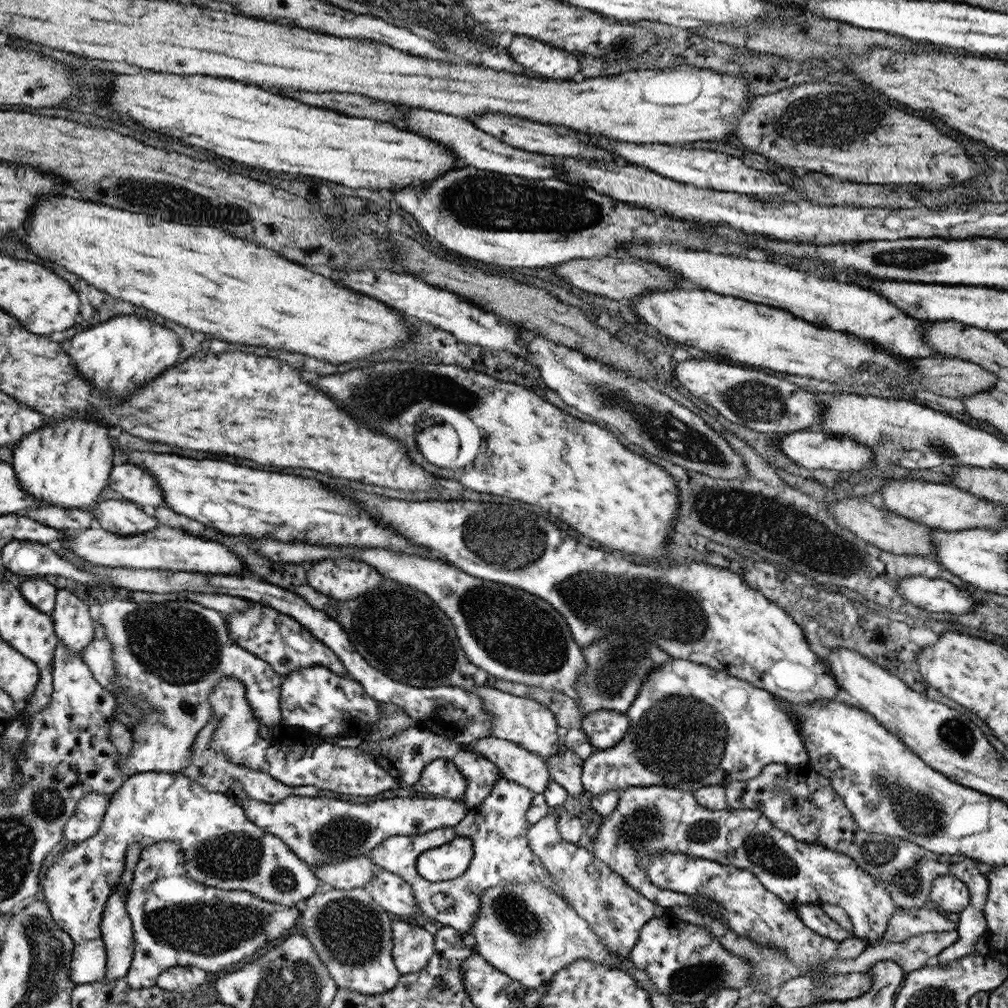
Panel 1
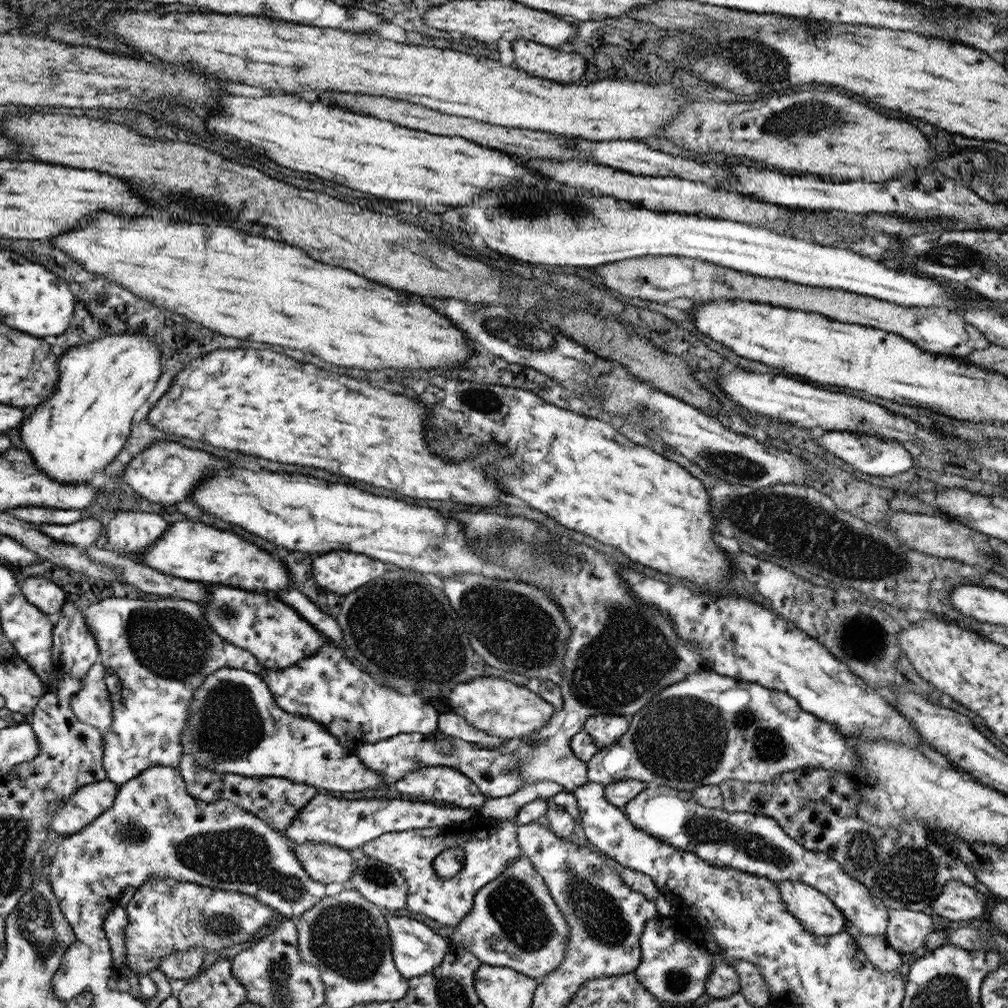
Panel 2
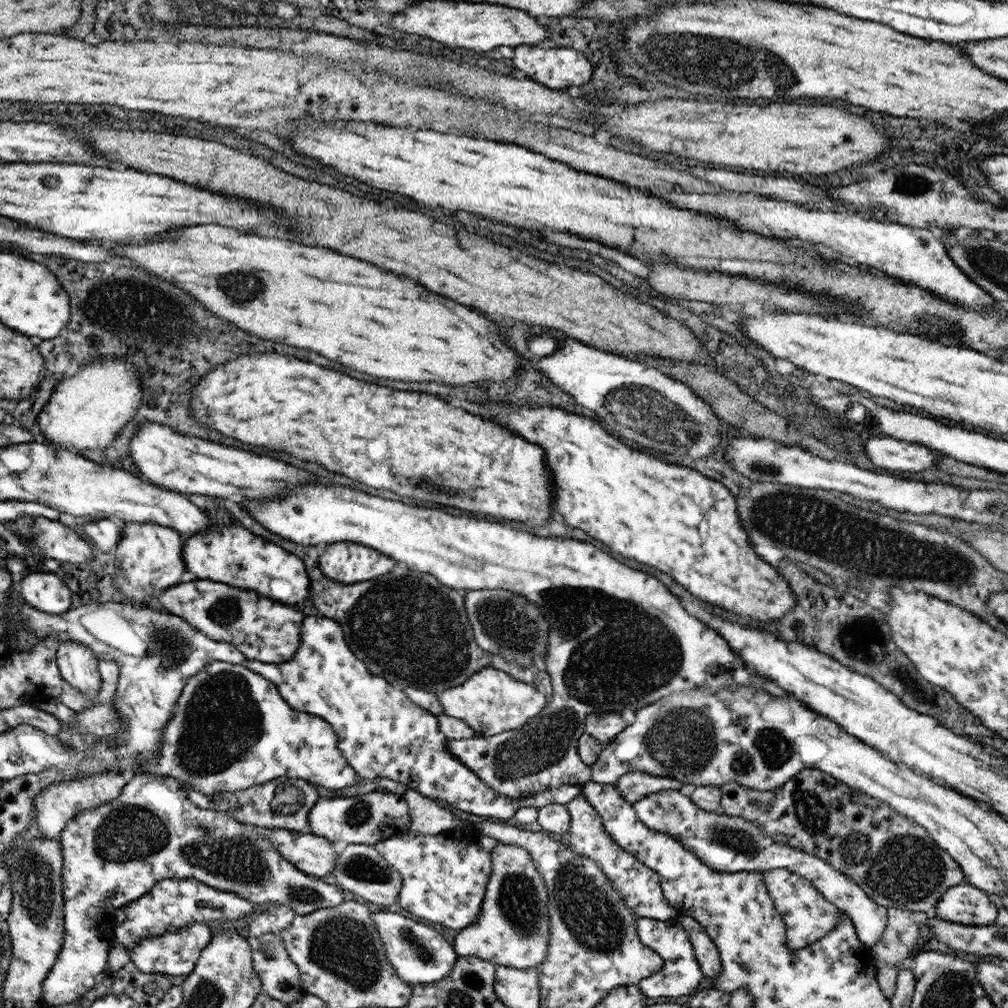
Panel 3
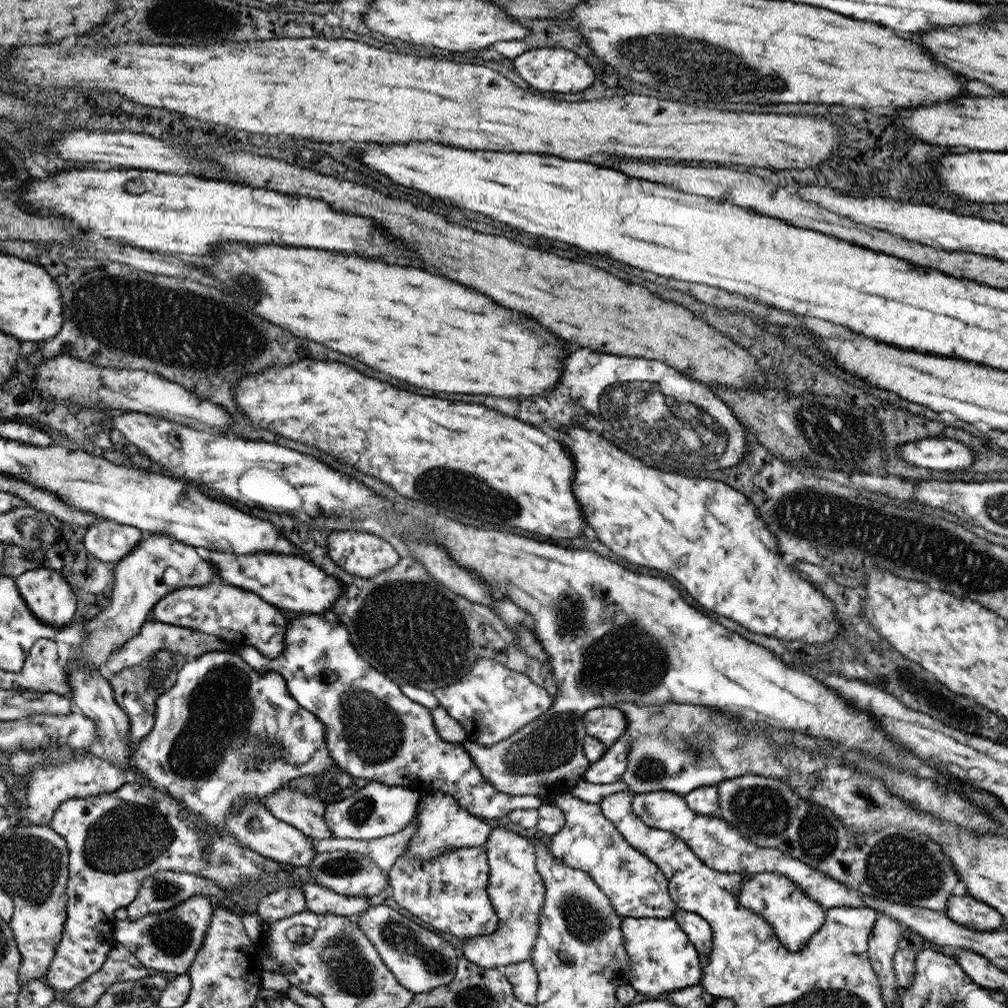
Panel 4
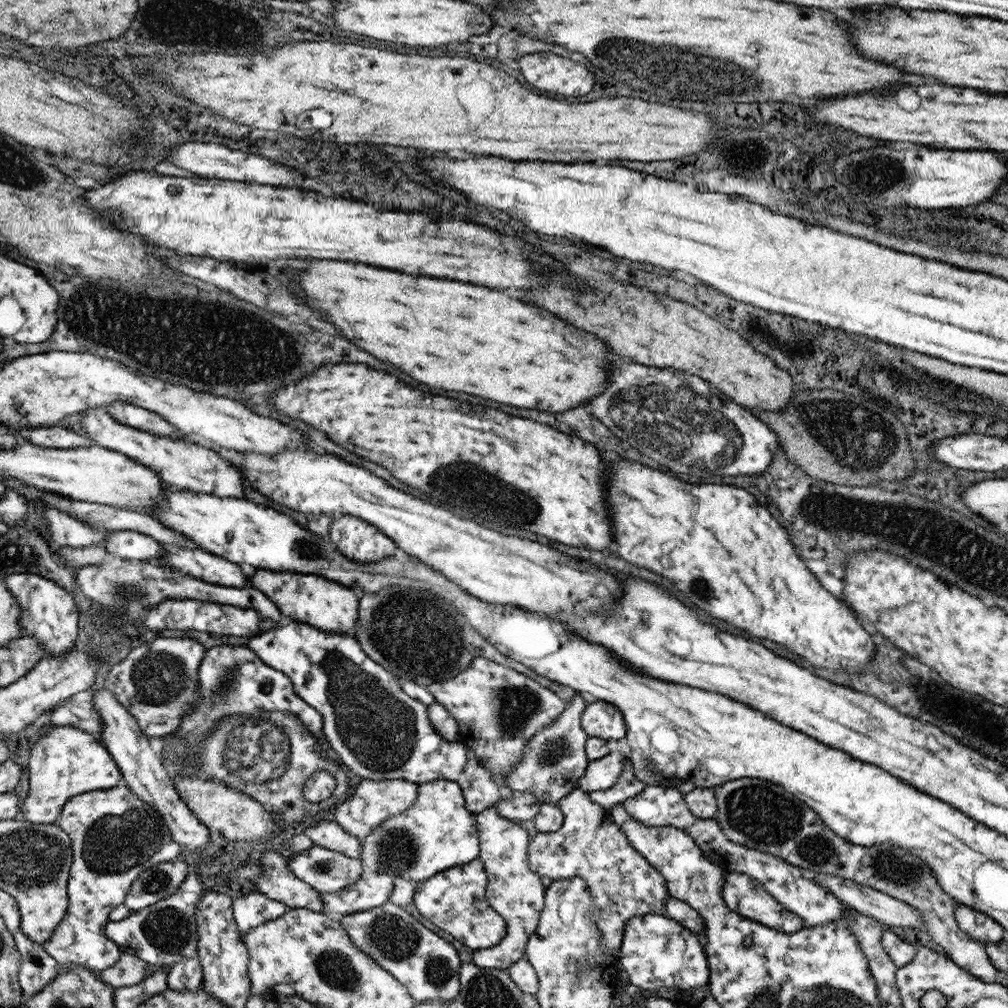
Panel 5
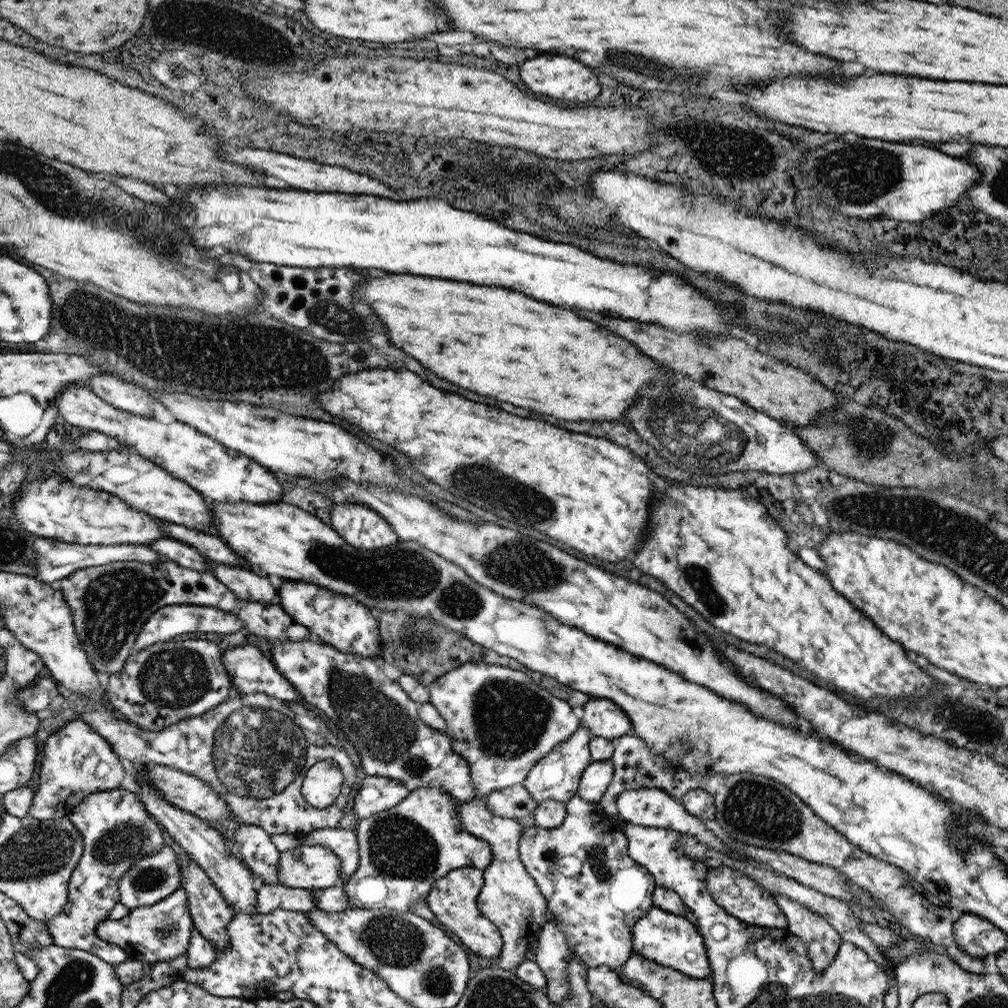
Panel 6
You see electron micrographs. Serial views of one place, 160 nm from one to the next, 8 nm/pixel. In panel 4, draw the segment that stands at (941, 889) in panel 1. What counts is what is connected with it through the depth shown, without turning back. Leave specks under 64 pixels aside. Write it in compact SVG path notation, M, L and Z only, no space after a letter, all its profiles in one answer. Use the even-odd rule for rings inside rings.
M966 893L960 896L950 894L947 897L944 915L949 920L974 931L997 930L1002 924L1001 915L996 910Z

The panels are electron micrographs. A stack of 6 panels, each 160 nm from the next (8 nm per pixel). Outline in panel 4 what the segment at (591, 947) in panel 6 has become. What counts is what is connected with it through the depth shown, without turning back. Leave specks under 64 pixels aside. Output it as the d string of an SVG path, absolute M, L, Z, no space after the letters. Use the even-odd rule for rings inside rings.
M570 792L553 798L550 803L561 809L565 818L565 825L559 833L551 836L551 838L541 837L541 840L544 841L542 845L547 846L548 851L556 859L561 859L565 866L569 866L569 868L587 873L593 882L605 892L613 910L620 917L669 918L672 916L675 906L669 898L667 892L668 883L665 876L657 869L656 864L653 864L645 856L625 843L617 828L613 827L608 818L605 818L604 814L600 812L599 805L579 800Z

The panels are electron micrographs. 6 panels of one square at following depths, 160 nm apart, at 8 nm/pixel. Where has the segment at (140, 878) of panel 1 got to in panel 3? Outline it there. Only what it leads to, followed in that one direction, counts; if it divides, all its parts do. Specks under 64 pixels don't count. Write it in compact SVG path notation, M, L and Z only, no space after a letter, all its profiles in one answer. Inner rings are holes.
M164 879L158 881L147 894L129 901L122 908L123 919L114 928L117 943L129 949L146 936L161 936L164 932L179 932L186 924L204 922L207 926L227 924L243 916L255 914L254 904L234 892L223 892L194 879Z

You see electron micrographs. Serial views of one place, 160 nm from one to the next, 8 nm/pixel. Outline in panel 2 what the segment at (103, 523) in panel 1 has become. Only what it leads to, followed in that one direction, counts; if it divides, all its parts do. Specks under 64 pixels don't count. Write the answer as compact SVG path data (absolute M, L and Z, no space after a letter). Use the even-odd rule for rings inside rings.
M114 511L105 528L105 538L113 551L127 556L142 550L168 529L169 523L155 513L144 511Z

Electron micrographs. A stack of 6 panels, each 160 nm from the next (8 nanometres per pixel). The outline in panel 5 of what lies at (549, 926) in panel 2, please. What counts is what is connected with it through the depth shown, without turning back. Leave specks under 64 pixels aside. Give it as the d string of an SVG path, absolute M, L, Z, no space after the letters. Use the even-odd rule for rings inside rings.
M481 810L481 813L473 815L473 820L475 820L477 836L480 840L478 857L483 861L487 873L485 900L503 917L507 925L507 934L499 944L473 951L471 961L481 968L505 970L517 960L524 958L528 940L539 926L540 912L544 906L544 892L547 887L544 880L528 867L530 837L523 828L515 822L499 817L495 810Z

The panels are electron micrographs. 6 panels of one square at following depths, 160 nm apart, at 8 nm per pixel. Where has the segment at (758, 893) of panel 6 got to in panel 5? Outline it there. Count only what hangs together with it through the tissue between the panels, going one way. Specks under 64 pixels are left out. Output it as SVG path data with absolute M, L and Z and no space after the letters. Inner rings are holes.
M727 873L721 898L732 911L785 935L804 927L801 918L783 909L763 887L746 875Z

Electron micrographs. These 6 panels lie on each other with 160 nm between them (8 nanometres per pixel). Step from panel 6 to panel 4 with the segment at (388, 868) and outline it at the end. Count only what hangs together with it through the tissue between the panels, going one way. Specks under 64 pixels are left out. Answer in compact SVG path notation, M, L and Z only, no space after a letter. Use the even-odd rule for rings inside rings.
M126 782L115 792L85 798L70 798L57 808L48 826L53 832L60 834L67 844L68 851L65 922L54 959L48 967L47 974L42 977L44 983L54 992L54 996L71 991L100 970L108 953L115 946L114 932L101 932L103 922L111 926L113 912L118 908L125 909L138 895L141 882L158 871L192 873L197 877L215 881L217 887L224 888L234 888L239 886L239 883L249 887L253 887L255 883L255 889L260 892L280 886L297 887L302 890L307 910L315 913L333 913L353 918L369 908L366 903L366 899L369 899L367 896L342 896L317 884L309 882L297 884L287 880L285 872L279 868L279 863L243 848L227 831L217 838L211 836L201 838L197 828L203 827L203 822L199 820L199 816L191 816L189 809L185 808L181 801L175 800L168 795L168 792L156 789L153 785ZM437 790L422 795L419 813L416 813L415 835L411 837L409 845L401 855L417 857L427 860L439 856L444 852L451 852L453 848L477 848L488 840L490 826L484 824L481 819L473 817L465 809L457 805L456 800Z

